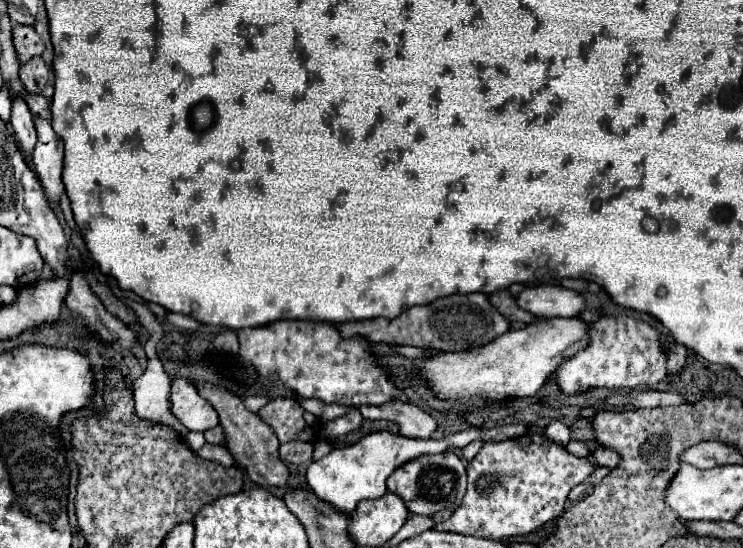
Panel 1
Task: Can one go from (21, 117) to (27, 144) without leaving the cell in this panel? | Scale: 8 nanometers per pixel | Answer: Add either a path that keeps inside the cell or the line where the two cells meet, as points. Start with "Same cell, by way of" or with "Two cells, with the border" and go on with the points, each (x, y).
Same cell, by way of (21, 130)

